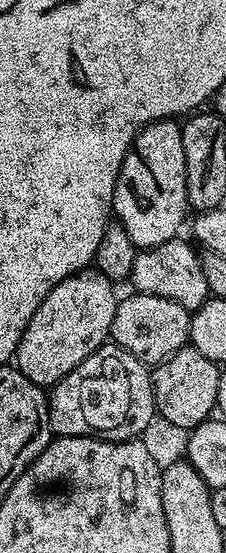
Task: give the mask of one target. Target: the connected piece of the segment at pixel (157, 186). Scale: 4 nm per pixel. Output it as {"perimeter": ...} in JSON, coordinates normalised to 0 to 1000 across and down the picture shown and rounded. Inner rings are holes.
{"perimeter":[[[774,215],[650,224],[593,250],[513,324],[496,380],[606,450],[695,448],[801,425],[796,410],[810,405],[819,410],[841,378],[823,351],[823,271],[805,271],[805,230]]]}

